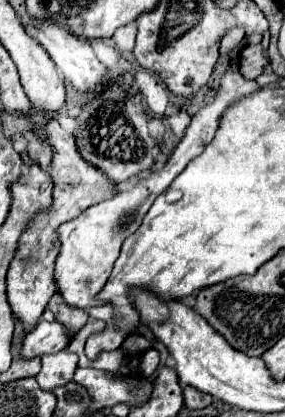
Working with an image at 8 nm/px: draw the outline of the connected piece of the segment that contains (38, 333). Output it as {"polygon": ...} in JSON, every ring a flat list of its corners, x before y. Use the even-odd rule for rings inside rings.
{"polygon":[[41,321,31,333,23,337,21,357,31,359,31,357,41,357,41,355,63,351,67,347,67,339,69,339,67,331,63,329,61,323]]}

